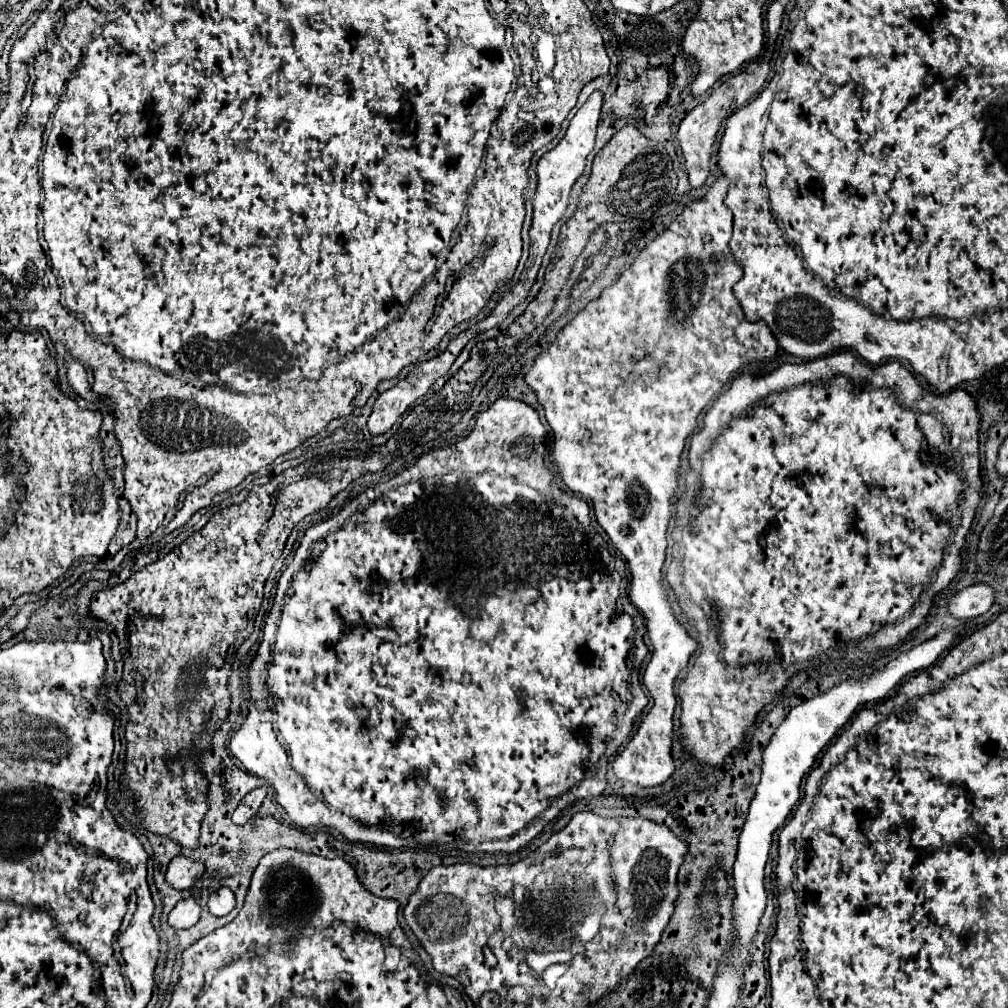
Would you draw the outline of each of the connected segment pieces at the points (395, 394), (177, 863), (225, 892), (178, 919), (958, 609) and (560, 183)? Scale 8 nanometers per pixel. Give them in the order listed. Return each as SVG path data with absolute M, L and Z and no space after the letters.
M448 347L436 359L430 359L426 363L418 363L408 373L408 377L400 379L396 383L396 387L382 393L376 399L372 415L368 419L370 435L386 433L396 423L396 419L406 411L406 407L410 407L418 397L422 397L438 377L448 373L448 369L456 361L456 357L458 355L452 355L452 347Z
M174 857L166 871L166 883L172 889L186 891L194 887L194 883L202 877L202 873L204 873L204 865L200 861L192 861L186 857Z
M222 887L218 889L216 893L210 895L208 899L208 909L214 917L224 917L228 915L232 909L234 909L234 893L228 889L228 887Z
M182 899L168 915L168 925L174 929L188 929L198 923L200 905L194 899Z
M976 583L976 585L970 585L966 589L962 589L948 605L950 613L956 617L956 619L974 619L978 615L984 615L992 603L994 603L994 593L996 589L988 583Z
M594 91L588 97L588 101L578 109L578 113L572 117L570 127L568 127L566 135L562 137L562 141L552 151L544 153L542 159L538 161L538 167L536 167L538 187L536 187L536 197L534 197L534 221L532 221L532 229L530 229L530 241L532 241L530 243L530 257L528 257L526 267L524 267L524 271L520 275L520 283L502 295L502 299L498 301L498 305L494 307L490 317L486 317L484 321L478 323L480 331L488 331L488 329L498 327L510 315L510 311L516 305L526 301L526 297L528 297L528 293L530 293L530 289L532 289L532 285L536 281L536 275L538 275L542 257L546 253L546 247L550 245L550 231L562 219L562 215L566 213L566 207L570 203L570 191L572 191L574 183L578 181L578 177L582 177L584 165L586 165L586 157L592 151L592 147L594 147L594 137L596 137L596 127L598 127L602 103L604 103L604 93L602 91Z

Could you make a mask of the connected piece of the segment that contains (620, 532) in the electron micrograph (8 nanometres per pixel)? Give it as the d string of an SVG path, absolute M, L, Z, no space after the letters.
M724 177L716 179L706 197L688 205L658 239L648 243L632 267L626 269L612 287L604 289L596 301L588 303L586 309L558 333L556 341L540 353L532 369L526 373L526 383L536 391L538 401L546 411L546 421L554 431L552 461L560 469L564 485L572 493L592 501L596 521L630 565L630 601L646 617L652 657L642 681L650 691L654 705L640 721L632 741L612 763L614 775L620 781L638 787L662 785L674 773L670 757L672 717L676 707L674 683L680 671L688 665L690 655L696 651L696 641L672 613L662 585L666 527L670 519L670 499L678 487L676 475L680 455L686 439L698 427L698 415L724 389L728 379L750 361L772 359L778 349L768 325L764 321L746 321L744 311L732 293L742 271L734 263L728 247L732 237L732 211L724 205L726 193L728 181Z

